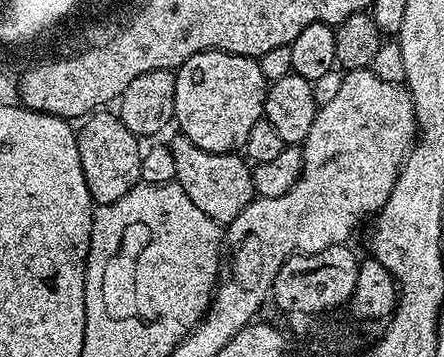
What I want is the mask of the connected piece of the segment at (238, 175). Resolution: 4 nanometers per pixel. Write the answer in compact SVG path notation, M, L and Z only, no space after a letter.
M181 135L169 138L168 144L175 163L174 181L184 191L184 195L188 195L188 199L213 221L230 222L247 203L254 200L254 174L245 156L234 151L204 151Z

